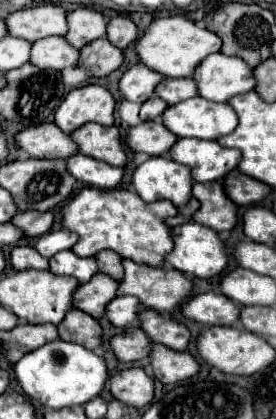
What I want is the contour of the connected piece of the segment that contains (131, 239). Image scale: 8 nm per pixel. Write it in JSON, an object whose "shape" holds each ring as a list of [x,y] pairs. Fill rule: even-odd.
{"shape":[[[83,188],[61,208],[61,226],[79,236],[77,244],[73,244],[73,252],[77,256],[95,256],[99,250],[113,250],[123,258],[131,258],[137,264],[145,266],[161,266],[163,258],[173,250],[173,240],[169,234],[169,226],[165,226],[165,218],[175,216],[177,208],[171,202],[143,202],[135,192],[113,188]]]}

